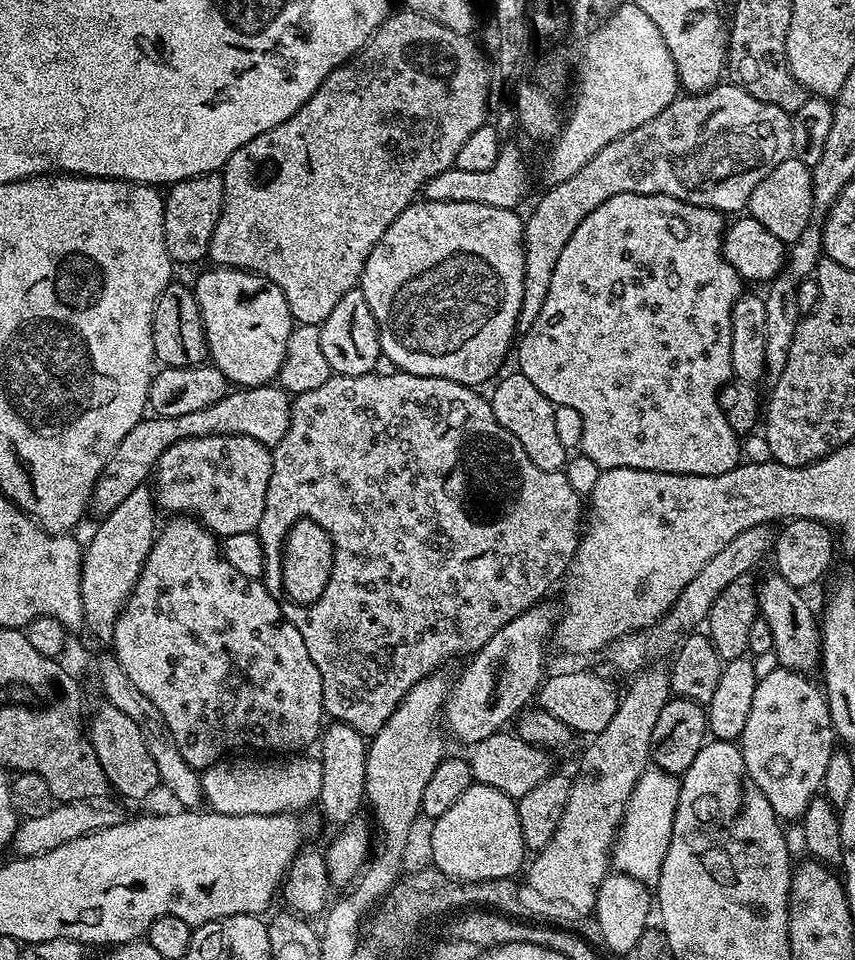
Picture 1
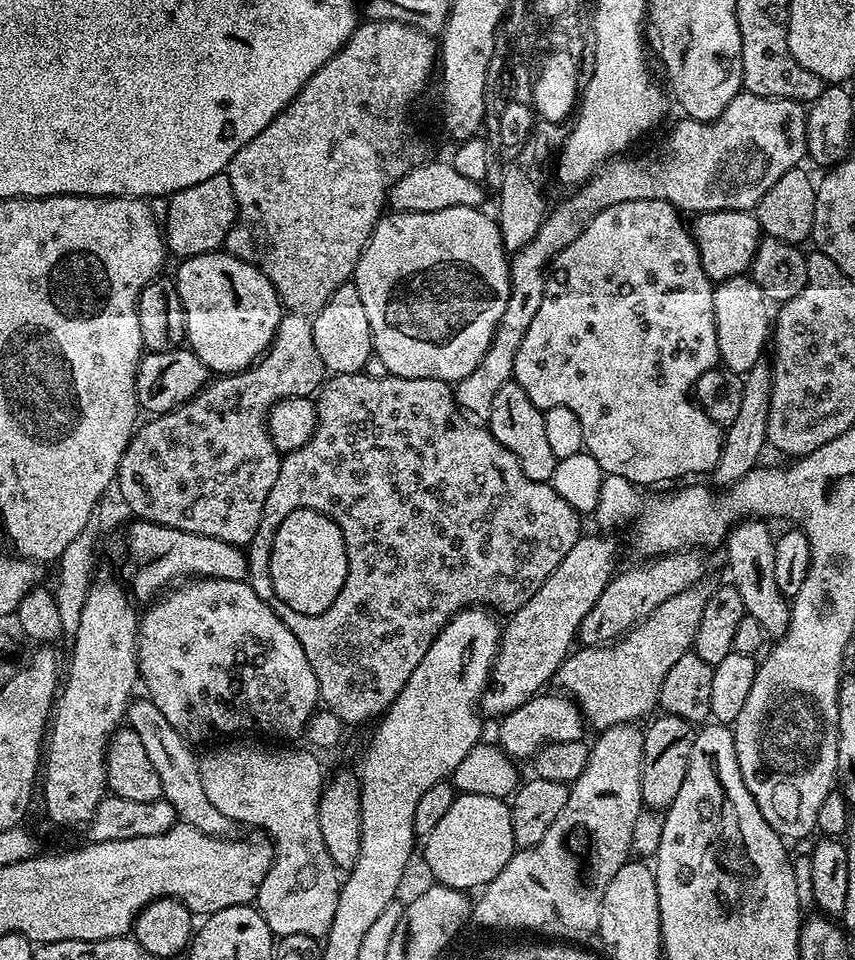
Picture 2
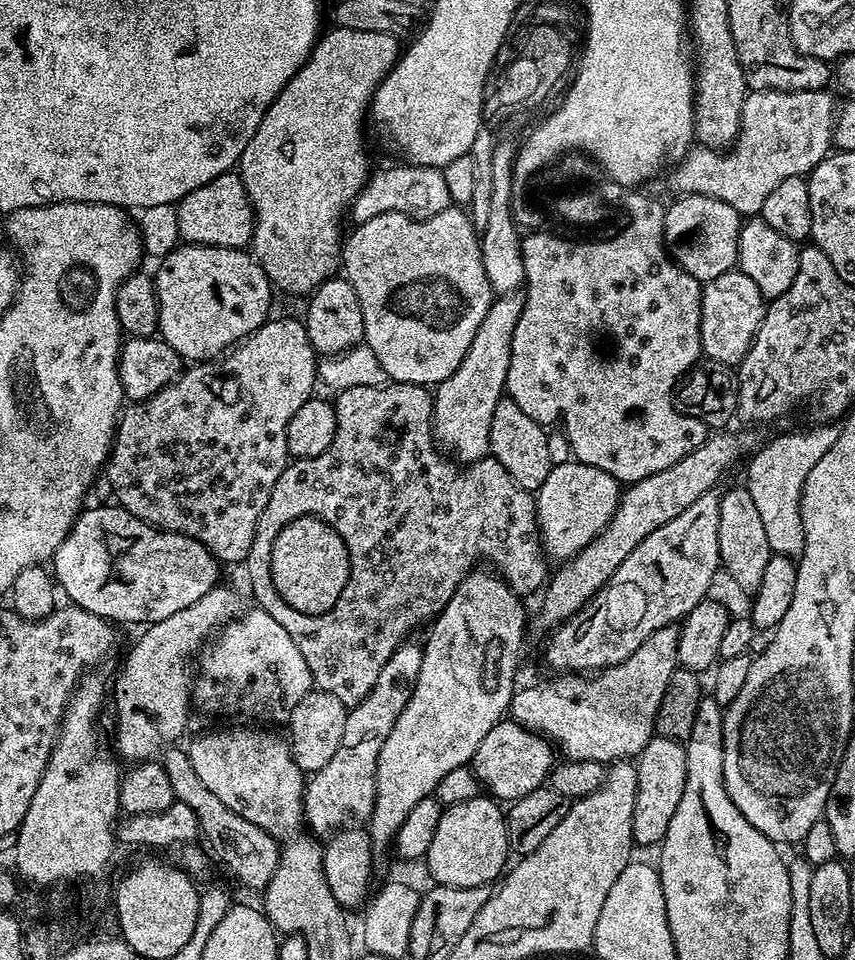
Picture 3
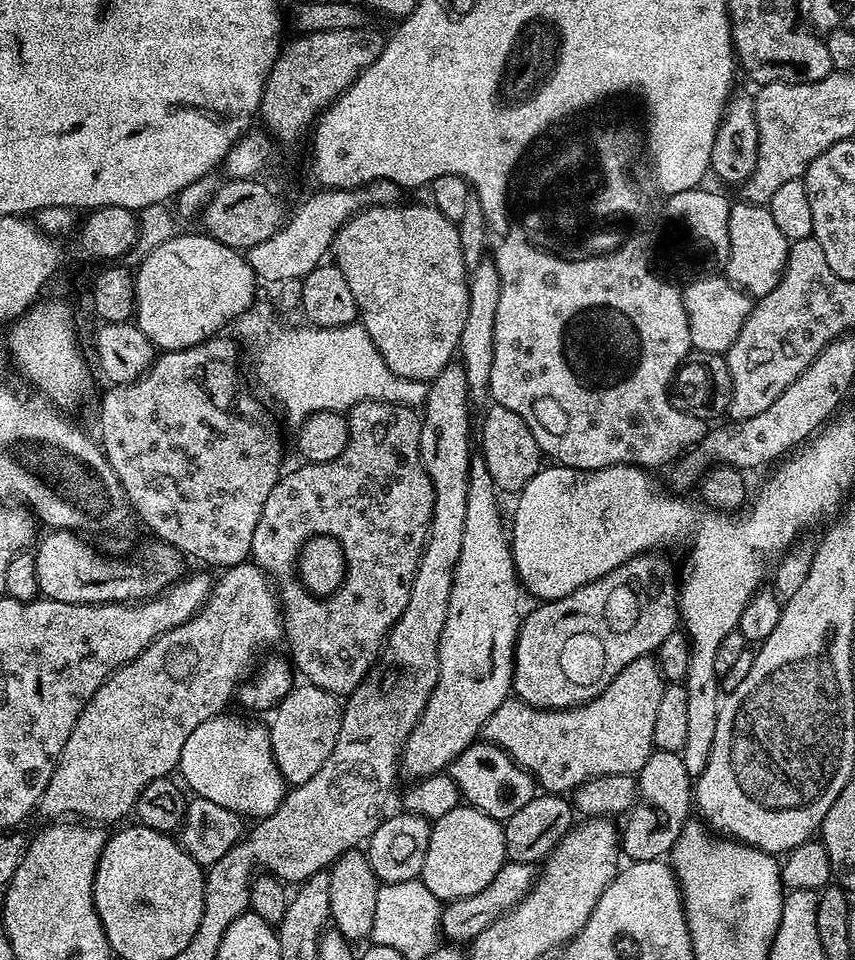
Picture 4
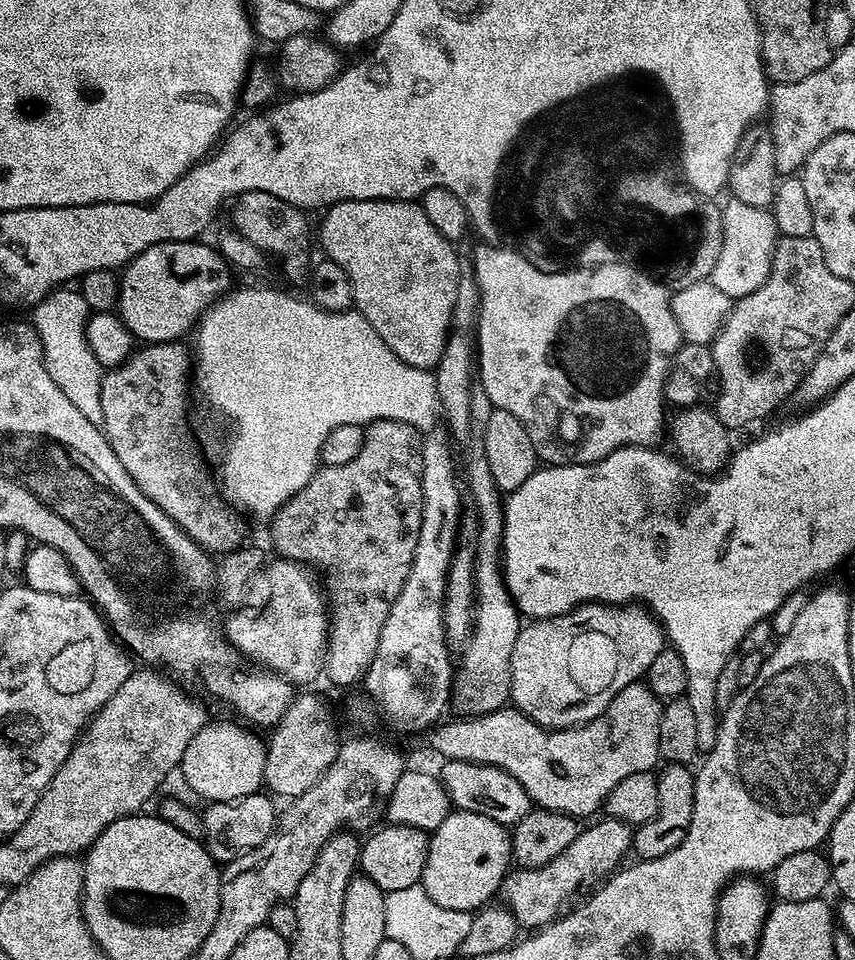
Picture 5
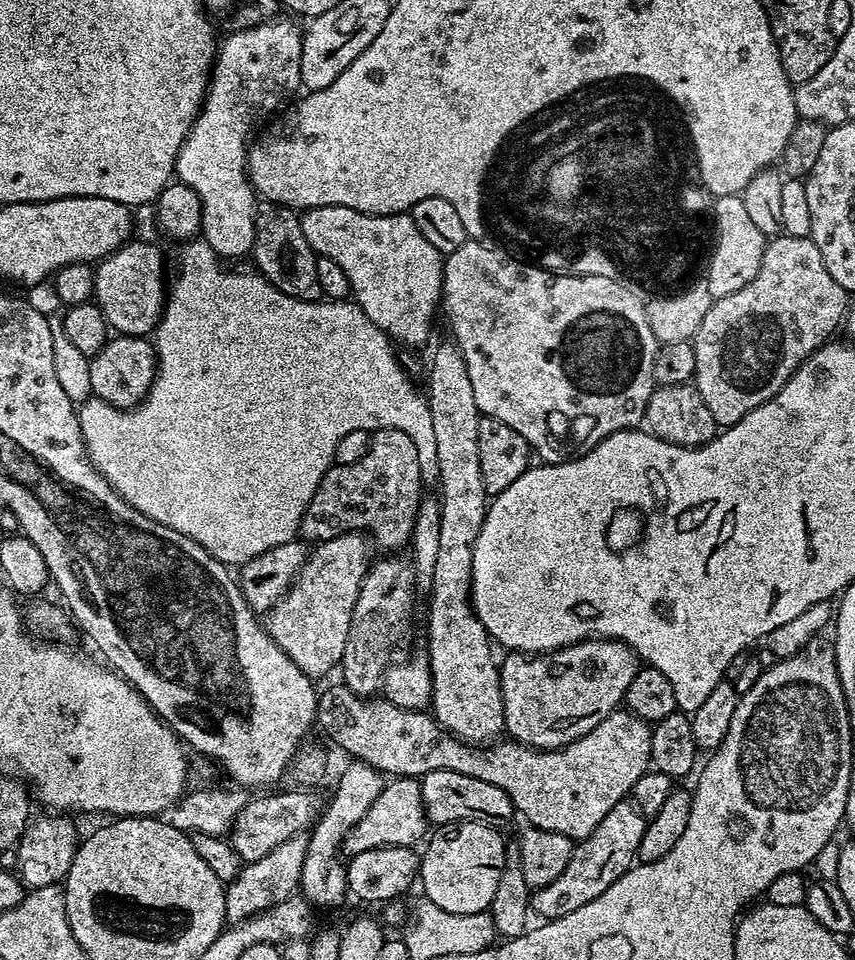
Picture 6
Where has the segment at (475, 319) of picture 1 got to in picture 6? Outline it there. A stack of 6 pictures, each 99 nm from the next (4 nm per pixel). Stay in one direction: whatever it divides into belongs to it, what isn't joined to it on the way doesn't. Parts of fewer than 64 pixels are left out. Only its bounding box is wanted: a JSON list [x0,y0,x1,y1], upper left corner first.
[300,206,444,345]

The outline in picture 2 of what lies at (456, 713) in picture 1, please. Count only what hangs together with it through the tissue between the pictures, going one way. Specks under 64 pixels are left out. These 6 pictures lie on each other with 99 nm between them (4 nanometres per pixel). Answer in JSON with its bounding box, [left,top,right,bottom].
[478,535,618,718]

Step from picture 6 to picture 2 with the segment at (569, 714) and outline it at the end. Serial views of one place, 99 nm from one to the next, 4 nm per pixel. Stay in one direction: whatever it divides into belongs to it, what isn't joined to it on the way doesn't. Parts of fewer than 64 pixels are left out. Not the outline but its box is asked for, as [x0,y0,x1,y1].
[578,359,772,646]

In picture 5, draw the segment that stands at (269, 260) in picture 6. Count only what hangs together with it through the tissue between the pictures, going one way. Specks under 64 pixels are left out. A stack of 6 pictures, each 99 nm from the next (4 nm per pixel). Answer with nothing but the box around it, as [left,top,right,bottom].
[231,190,310,285]

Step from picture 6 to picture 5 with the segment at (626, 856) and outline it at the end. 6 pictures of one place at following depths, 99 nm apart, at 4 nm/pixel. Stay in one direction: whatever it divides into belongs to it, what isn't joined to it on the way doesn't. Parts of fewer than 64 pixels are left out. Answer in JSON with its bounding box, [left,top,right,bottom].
[498,819,633,929]

